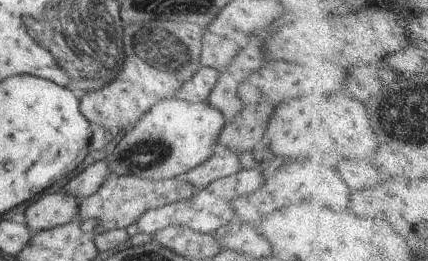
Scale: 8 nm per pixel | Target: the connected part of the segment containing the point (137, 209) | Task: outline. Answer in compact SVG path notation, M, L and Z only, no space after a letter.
M111 173L95 194L80 200L77 216L84 221L101 220L93 230L96 234L102 234L105 231L127 228L137 223L138 218L151 209L151 206L159 207L159 202L161 200L155 196L153 181L129 175L117 176Z

